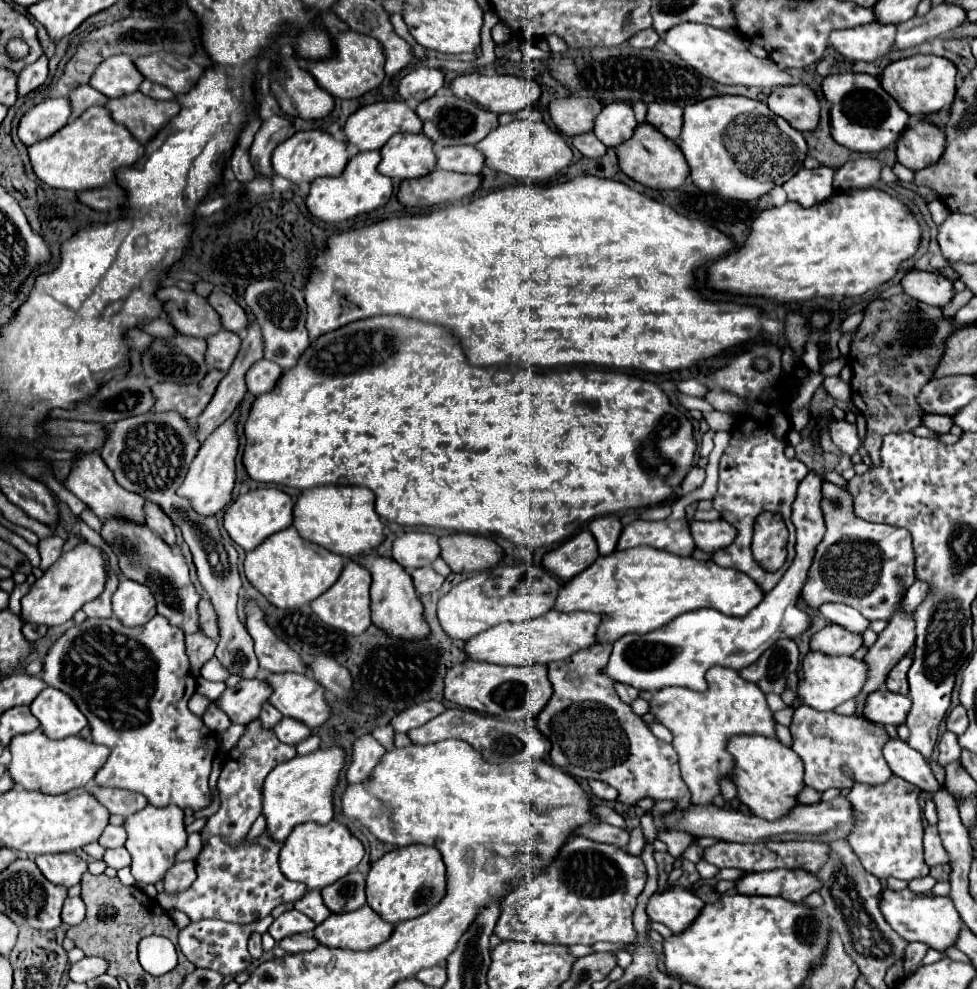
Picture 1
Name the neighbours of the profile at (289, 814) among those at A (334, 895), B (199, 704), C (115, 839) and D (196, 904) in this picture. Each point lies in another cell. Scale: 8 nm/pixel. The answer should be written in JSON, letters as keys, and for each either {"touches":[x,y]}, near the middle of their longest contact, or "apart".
{"A":"apart","B":"apart","C":"apart","D":{"touches":[271,838]}}

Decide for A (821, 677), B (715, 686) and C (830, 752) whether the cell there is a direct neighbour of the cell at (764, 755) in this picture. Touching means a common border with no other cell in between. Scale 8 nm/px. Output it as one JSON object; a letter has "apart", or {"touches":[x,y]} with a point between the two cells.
{"A":"apart","B":{"touches":[742,734]},"C":{"touches":[802,763]}}

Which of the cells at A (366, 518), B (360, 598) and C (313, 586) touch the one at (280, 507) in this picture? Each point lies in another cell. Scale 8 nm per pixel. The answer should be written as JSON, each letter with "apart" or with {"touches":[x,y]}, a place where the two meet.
{"A":{"touches":[292,512]},"B":"apart","C":{"touches":[269,536]}}

